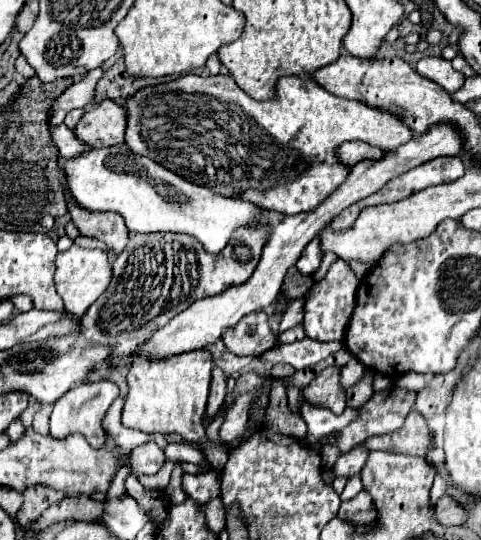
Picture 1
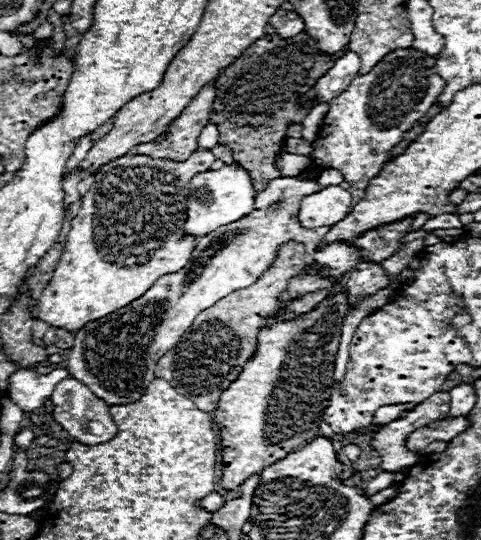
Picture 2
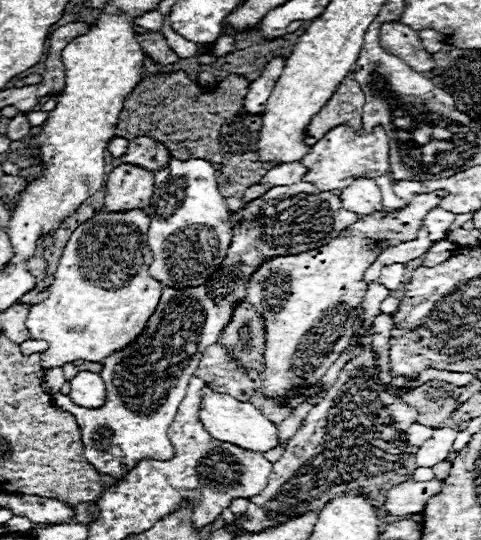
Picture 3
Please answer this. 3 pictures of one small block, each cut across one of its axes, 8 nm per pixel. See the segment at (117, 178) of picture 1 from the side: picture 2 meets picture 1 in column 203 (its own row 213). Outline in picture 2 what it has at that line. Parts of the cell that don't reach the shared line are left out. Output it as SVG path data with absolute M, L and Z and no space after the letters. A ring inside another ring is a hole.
M230 164L220 170L208 170L208 172L196 174L190 180L190 192L188 192L190 206L186 210L188 218L184 224L184 234L198 238L198 236L206 236L208 232L214 232L224 224L236 222L238 218L242 218L252 210L254 196L256 196L256 190L252 188L252 180L240 164Z

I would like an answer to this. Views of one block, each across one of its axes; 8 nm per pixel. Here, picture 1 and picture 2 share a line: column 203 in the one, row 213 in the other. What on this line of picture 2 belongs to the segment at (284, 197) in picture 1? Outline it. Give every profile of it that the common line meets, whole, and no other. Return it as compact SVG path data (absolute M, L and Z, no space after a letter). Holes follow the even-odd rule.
M196 150L184 162L152 160L150 156L126 154L104 164L98 170L90 190L82 196L76 218L72 218L72 228L68 232L62 258L52 274L50 284L42 290L42 296L36 302L36 318L54 328L78 332L84 328L84 324L104 318L106 314L112 314L140 298L160 276L184 268L184 264L190 260L190 252L196 246L196 238L186 236L182 228L188 208L188 184L194 174L208 170L214 160L216 158L210 150Z

